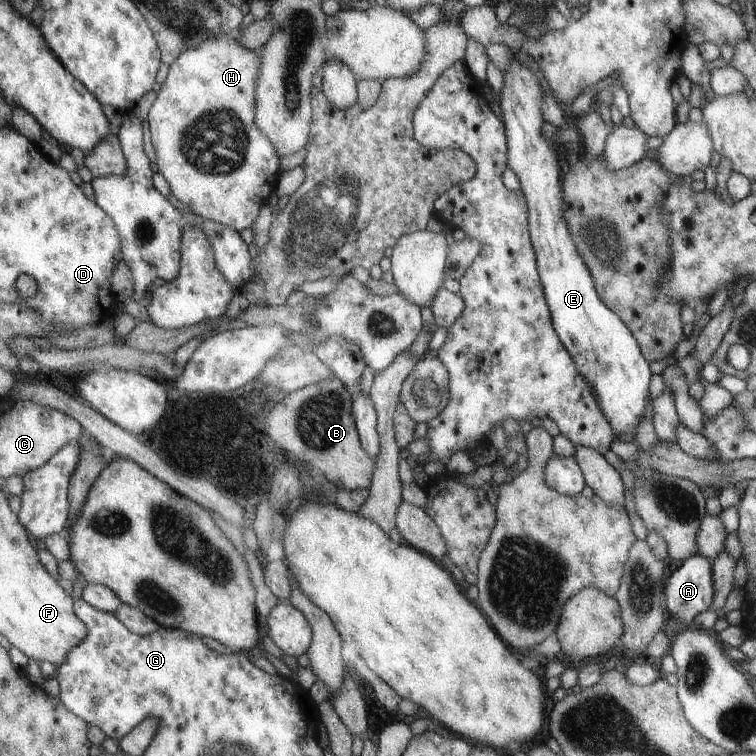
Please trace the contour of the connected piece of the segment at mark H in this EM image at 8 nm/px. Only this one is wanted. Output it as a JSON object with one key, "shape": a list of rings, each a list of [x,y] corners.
{"shape":[[[235,34],[220,35],[216,40],[209,40],[201,42],[196,48],[185,50],[172,65],[169,66],[169,71],[158,92],[156,100],[152,103],[148,115],[148,124],[151,132],[151,144],[156,153],[156,164],[159,172],[169,183],[170,190],[181,204],[188,207],[196,215],[202,218],[210,218],[211,221],[221,222],[224,226],[232,227],[234,230],[240,232],[244,228],[251,228],[252,224],[258,218],[258,210],[262,208],[264,202],[268,203],[270,194],[276,188],[276,180],[278,180],[278,170],[280,170],[280,158],[278,153],[274,150],[274,146],[260,128],[254,122],[254,90],[256,90],[257,78],[260,68],[260,49],[246,48],[242,43],[237,41]]]}

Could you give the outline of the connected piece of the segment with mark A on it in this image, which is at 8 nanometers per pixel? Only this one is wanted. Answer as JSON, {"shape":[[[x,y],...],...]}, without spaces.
{"shape":[[[698,554],[687,558],[665,582],[665,604],[670,614],[693,625],[699,612],[709,609],[713,599],[713,564]]]}

